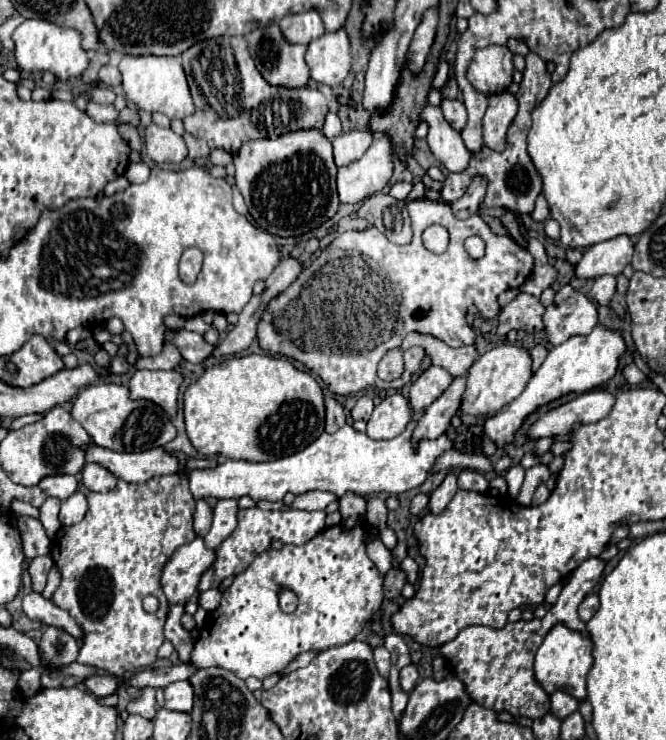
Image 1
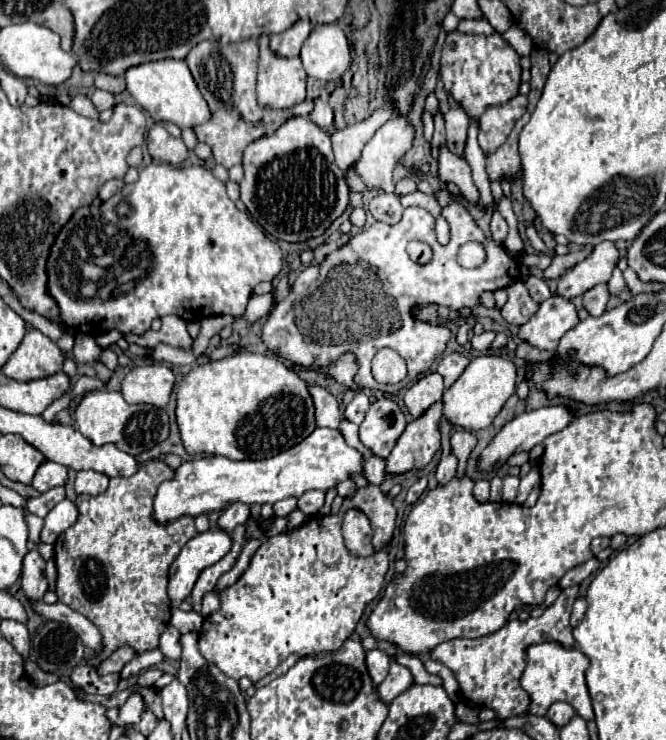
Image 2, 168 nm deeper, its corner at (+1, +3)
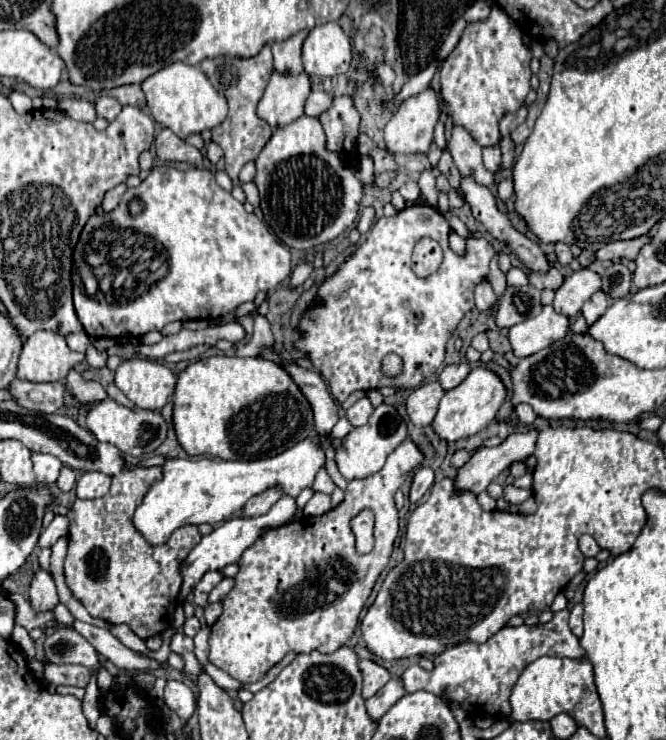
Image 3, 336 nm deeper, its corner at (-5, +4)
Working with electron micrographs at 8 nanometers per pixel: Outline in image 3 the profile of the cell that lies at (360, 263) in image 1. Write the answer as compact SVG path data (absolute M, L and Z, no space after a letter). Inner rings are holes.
M412 205L412 207L406 207L402 209L400 213L396 213L394 217L380 217L374 225L372 225L372 231L368 235L368 239L342 263L342 267L338 269L338 273L334 273L322 287L320 287L320 299L322 303L318 307L312 307L300 321L300 331L302 331L302 341L298 343L298 349L308 353L310 355L310 361L314 363L314 367L320 371L320 375L328 381L328 387L330 387L330 393L332 397L342 403L350 393L354 391L368 391L368 389L378 389L378 387L400 387L400 389L416 389L424 379L432 377L436 373L436 369L444 363L444 353L446 353L446 343L448 339L452 337L452 333L456 331L460 319L464 317L464 313L468 313L470 309L474 309L474 285L480 283L486 275L488 275L488 263L490 259L494 257L494 249L490 245L490 241L482 239L482 237L470 237L466 241L466 255L464 257L458 257L450 247L448 247L448 221L434 209L434 207L428 207L428 205ZM422 237L432 237L434 241L440 243L440 247L444 249L444 261L440 265L440 269L436 273L432 273L430 277L426 279L420 279L414 275L414 271L410 269L410 257L412 257L412 249L416 245L418 239ZM388 353L396 353L400 355L400 359L404 361L404 371L398 375L398 377L386 377L382 373L382 359L388 355Z

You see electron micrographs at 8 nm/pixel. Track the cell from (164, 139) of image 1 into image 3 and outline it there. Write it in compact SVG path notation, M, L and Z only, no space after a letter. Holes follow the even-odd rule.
M162 129L162 133L156 137L156 155L162 161L184 161L196 167L200 167L204 159L196 147L188 145L170 129Z

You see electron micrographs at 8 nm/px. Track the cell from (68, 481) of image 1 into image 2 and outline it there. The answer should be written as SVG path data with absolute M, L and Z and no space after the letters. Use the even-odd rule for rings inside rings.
M46 460L46 462L38 468L38 472L36 472L34 480L32 480L32 486L34 486L36 490L40 490L40 492L46 492L46 490L50 490L50 488L64 486L66 482L68 482L68 468L56 464L56 462Z

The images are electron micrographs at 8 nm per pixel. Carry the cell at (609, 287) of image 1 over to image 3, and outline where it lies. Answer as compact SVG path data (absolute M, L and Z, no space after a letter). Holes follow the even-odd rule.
M604 291L594 293L582 307L582 317L586 319L588 325L592 325L594 321L598 321L598 317L602 317L602 313L606 313L608 309L608 299Z

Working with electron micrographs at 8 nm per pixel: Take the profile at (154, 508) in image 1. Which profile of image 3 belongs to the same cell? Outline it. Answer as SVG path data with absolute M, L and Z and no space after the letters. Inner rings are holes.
M124 467L112 477L112 487L104 497L90 501L76 499L68 513L70 543L64 575L72 595L92 617L104 619L110 625L126 623L140 639L160 635L172 627L176 595L182 585L180 565L202 539L198 527L186 525L176 529L168 543L152 547L134 529L134 509L158 477L160 467Z

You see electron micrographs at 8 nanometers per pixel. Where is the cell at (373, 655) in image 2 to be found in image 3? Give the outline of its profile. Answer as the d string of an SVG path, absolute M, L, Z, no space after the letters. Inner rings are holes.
M360 661L360 673L364 679L364 687L362 687L362 697L368 699L372 697L378 689L382 689L382 685L386 685L386 681L390 681L390 673L376 665L374 661Z

